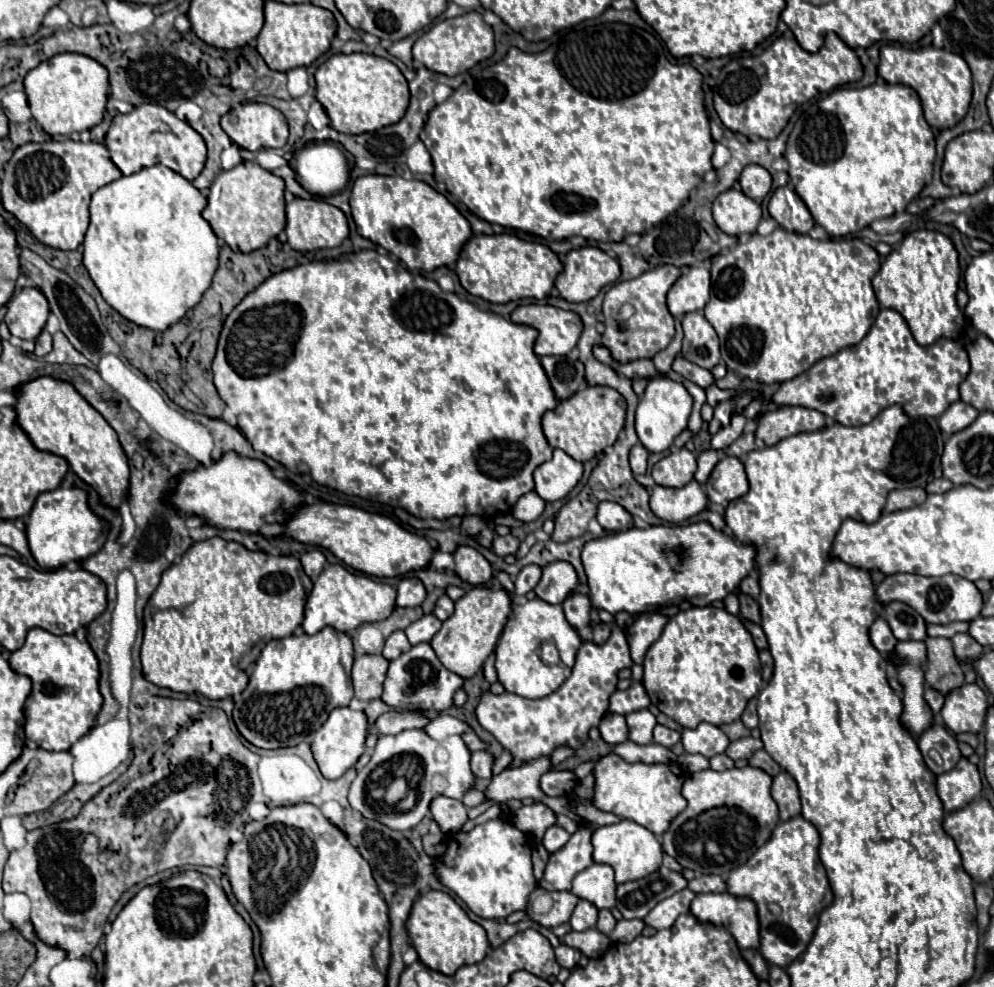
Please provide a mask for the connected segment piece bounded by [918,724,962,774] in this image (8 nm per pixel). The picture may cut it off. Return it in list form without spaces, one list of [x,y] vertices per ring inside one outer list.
[[[932,724],[932,726],[928,726],[928,728],[918,736],[918,744],[920,744],[920,752],[924,754],[924,758],[926,758],[926,754],[928,754],[930,748],[934,748],[934,750],[940,752],[940,756],[942,756],[942,760],[944,760],[942,766],[936,766],[932,760],[926,760],[928,768],[930,768],[934,774],[944,774],[944,772],[952,770],[952,768],[956,766],[956,762],[962,758],[960,750],[958,750],[956,738],[954,738],[942,724]]]

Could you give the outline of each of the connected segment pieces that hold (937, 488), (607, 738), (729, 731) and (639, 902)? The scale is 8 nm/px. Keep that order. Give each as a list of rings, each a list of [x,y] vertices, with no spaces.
[[[938,478],[938,480],[934,480],[934,482],[930,482],[930,484],[926,486],[926,492],[944,494],[944,492],[948,492],[948,490],[952,490],[952,488],[954,488],[954,484],[952,484],[950,480],[946,480],[946,478]]]
[[[606,714],[598,726],[602,740],[610,746],[622,744],[628,740],[628,728],[626,728],[626,720],[620,714]]]
[[[736,720],[736,722],[730,722],[730,724],[722,724],[718,726],[730,740],[738,740],[738,738],[744,738],[744,736],[750,736],[750,730],[742,724],[742,720]]]
[[[652,872],[646,878],[620,884],[616,908],[624,918],[644,918],[660,900],[684,888],[688,888],[688,880],[680,872]]]

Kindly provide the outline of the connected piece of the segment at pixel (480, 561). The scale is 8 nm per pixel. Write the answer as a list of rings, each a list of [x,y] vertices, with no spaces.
[[[468,544],[456,548],[454,562],[456,562],[456,574],[474,586],[486,584],[492,578],[490,562],[476,548]]]

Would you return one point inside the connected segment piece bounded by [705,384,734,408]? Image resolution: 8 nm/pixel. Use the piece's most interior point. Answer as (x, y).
(714, 395)

